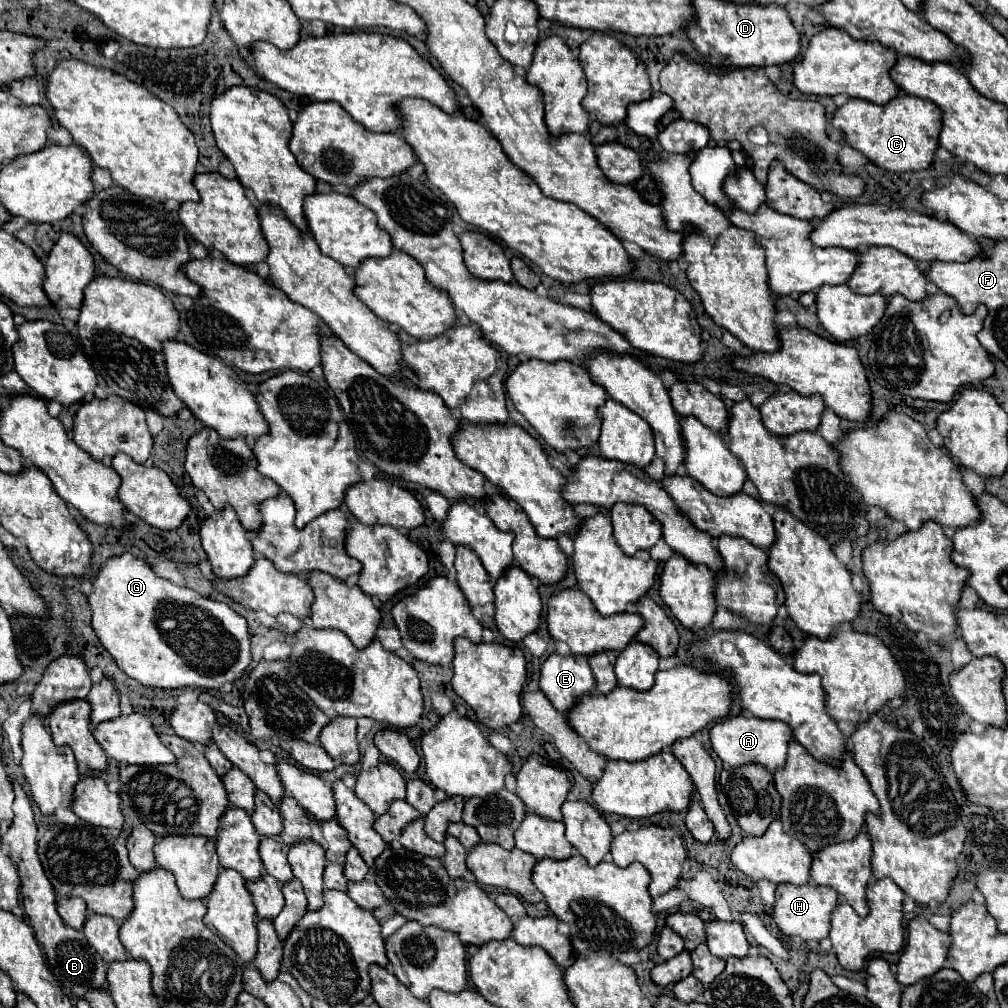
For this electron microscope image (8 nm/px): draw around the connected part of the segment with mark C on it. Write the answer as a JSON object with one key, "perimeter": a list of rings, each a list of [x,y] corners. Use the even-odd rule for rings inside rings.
{"perimeter":[[[910,94],[896,96],[886,106],[876,106],[868,100],[852,98],[836,110],[832,126],[842,130],[842,140],[862,152],[876,166],[890,172],[914,172],[932,164],[942,128],[942,110],[930,102]]]}

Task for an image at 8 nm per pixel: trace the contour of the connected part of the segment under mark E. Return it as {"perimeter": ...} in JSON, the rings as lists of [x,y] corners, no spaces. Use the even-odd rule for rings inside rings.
{"perimeter":[[[550,654],[542,664],[540,690],[564,718],[568,718],[568,712],[582,696],[594,690],[594,684],[586,656]]]}

